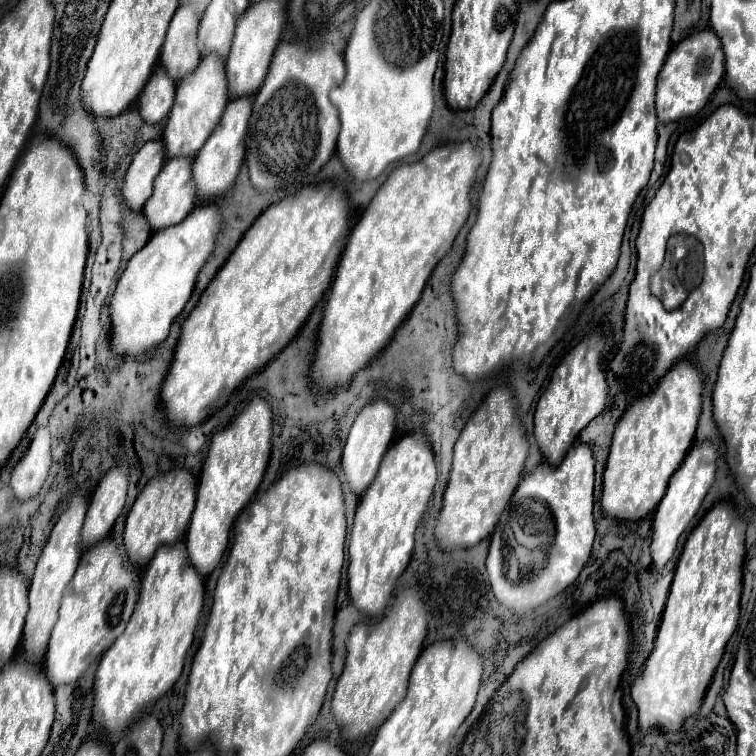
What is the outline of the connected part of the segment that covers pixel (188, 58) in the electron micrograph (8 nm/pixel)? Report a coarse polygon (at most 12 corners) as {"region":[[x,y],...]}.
{"region":[[192,3],[170,21],[160,63],[174,81],[200,63]]}

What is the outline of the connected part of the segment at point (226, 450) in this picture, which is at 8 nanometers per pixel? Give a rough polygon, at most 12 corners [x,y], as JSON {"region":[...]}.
{"region":[[254,397],[212,437],[186,537],[202,577],[270,459],[272,413]]}

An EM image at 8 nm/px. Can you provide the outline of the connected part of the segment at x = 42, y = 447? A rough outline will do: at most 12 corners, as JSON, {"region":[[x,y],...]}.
{"region":[[38,427],[10,477],[18,499],[40,493],[52,465],[52,435]]}

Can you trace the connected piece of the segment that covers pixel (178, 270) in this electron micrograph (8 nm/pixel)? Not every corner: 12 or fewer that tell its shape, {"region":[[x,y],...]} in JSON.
{"region":[[216,205],[154,233],[110,301],[110,349],[168,337],[214,251]]}

